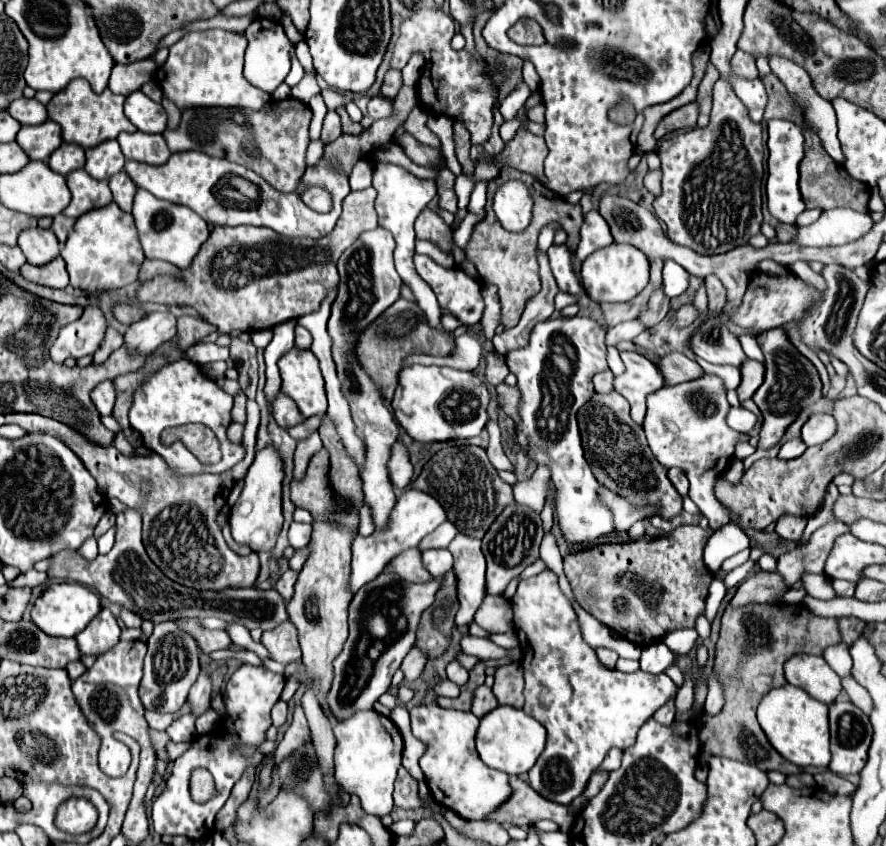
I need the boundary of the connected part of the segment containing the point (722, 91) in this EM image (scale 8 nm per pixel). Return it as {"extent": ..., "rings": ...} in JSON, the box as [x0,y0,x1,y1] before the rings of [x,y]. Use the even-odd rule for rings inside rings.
{"extent":[653,76,763,254],"rings":[[[725,76],[713,84],[713,110],[711,122],[705,128],[693,128],[683,134],[669,136],[659,146],[661,172],[663,172],[663,194],[655,198],[653,208],[657,218],[667,226],[667,236],[675,244],[687,246],[697,254],[723,254],[749,242],[751,236],[759,234],[761,216],[761,178],[763,178],[763,128],[749,118],[745,104],[733,92],[733,86]]]}

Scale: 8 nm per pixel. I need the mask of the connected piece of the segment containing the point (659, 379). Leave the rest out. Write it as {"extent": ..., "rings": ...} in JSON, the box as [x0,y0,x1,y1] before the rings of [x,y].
{"extent":[615,352,663,424],"rings":[[[621,352],[621,358],[627,370],[615,378],[615,390],[631,404],[631,418],[643,424],[645,398],[663,386],[663,376],[651,360],[637,352]]]}

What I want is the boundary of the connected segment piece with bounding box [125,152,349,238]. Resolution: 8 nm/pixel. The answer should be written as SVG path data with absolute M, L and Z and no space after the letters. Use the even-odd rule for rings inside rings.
M201 152L171 154L171 158L161 166L149 166L149 164L141 164L141 162L125 162L125 172L135 182L137 188L147 190L161 200L189 206L211 226L239 226L239 224L267 226L285 236L305 236L305 238L321 238L329 230L333 230L333 226L337 222L337 212L341 210L341 200L347 196L347 186L349 186L347 176L343 176L337 170L331 170L325 162L319 162L315 168L307 168L305 176L301 178L301 190L319 186L319 188L327 190L333 200L333 208L327 214L321 214L321 212L311 210L309 206L305 206L299 192L281 194L273 186L269 186L261 176L257 176L255 172L245 170L243 166L233 164L229 160L211 158ZM239 178L245 178L257 186L255 198L245 196L243 192L239 192L235 188Z

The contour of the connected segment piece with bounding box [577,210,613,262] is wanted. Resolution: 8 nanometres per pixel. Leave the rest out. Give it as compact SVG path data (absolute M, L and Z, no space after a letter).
M591 210L585 214L583 226L581 226L581 240L577 246L577 258L583 262L591 252L605 248L613 244L613 236L609 232L607 222L601 218L597 210Z

